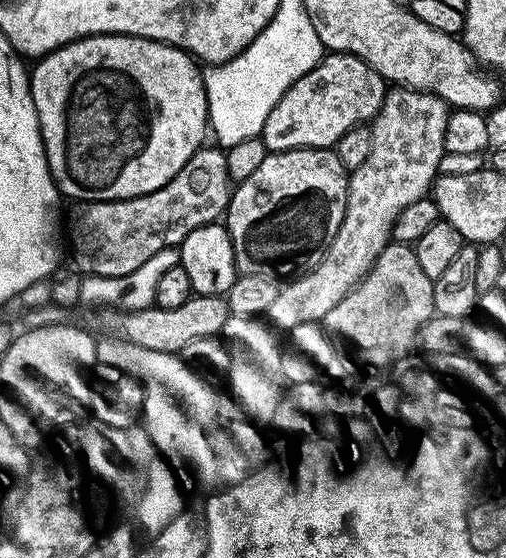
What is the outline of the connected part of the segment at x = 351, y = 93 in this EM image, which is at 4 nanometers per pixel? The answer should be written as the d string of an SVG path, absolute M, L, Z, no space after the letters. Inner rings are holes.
M326 53L318 64L303 70L276 101L260 138L267 152L297 147L333 148L348 129L373 120L388 90L387 80L356 55Z

